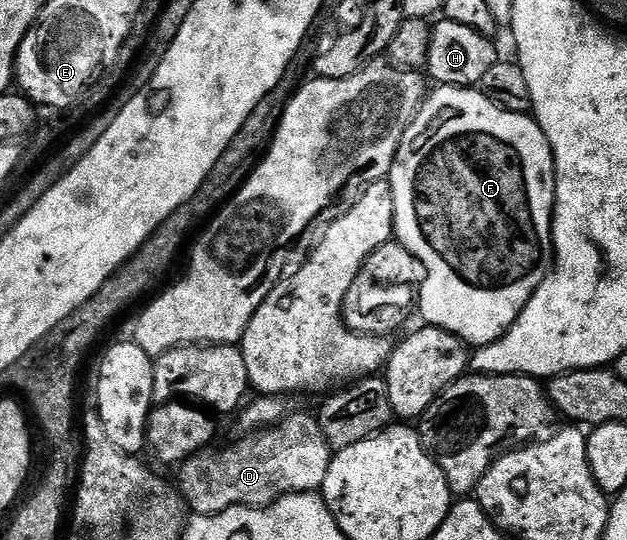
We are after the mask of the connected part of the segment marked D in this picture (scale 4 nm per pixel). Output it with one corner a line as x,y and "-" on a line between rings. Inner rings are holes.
289,413
277,426
249,433
241,442
236,442
225,454
201,452
193,455
179,467
179,493
186,499
186,506
193,515
221,514
231,506
273,506
279,498
288,494
311,494
319,491
326,480
326,472
334,453
322,432
319,421
308,414

